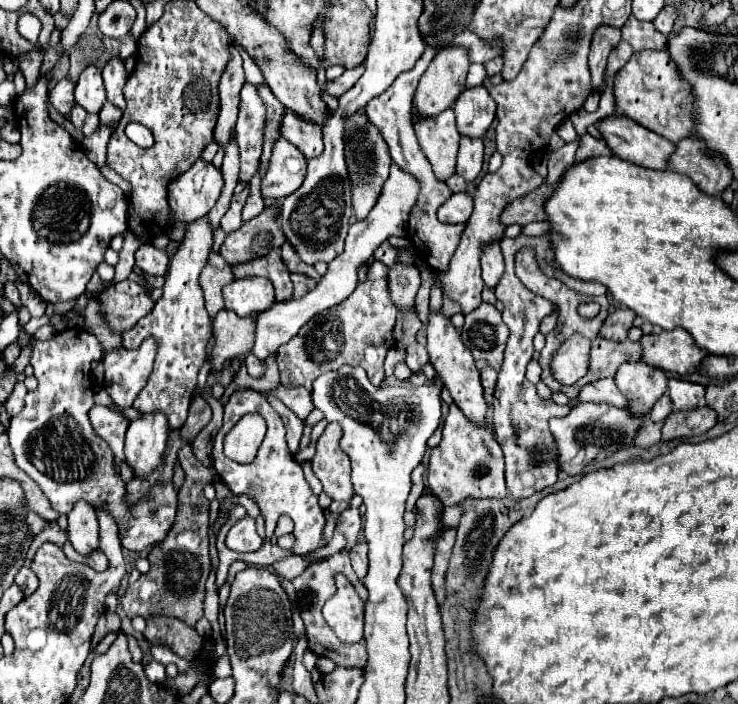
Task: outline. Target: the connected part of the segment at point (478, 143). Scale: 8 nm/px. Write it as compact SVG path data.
M460 139L460 149L458 149L458 161L456 161L456 173L464 179L476 179L482 171L484 163L484 147L482 139Z

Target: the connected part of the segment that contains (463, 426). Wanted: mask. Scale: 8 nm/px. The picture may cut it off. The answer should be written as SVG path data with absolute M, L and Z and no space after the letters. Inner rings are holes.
M452 403L442 427L442 441L430 451L428 483L432 493L436 493L442 503L458 505L466 497L506 497L504 483L504 455L494 439L492 429L482 429L462 415L462 411Z

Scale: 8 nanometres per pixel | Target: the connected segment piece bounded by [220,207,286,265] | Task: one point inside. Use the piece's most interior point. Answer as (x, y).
(256, 237)

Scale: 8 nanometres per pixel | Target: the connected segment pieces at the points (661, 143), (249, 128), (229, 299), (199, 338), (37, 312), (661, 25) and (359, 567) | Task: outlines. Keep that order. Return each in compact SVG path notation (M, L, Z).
M608 115L596 123L596 129L616 157L640 167L666 169L668 155L674 151L674 143L624 115Z
M252 83L240 91L240 113L236 123L236 139L240 145L240 181L250 181L258 169L262 155L264 103Z
M266 277L234 279L224 289L226 309L236 311L238 315L252 315L252 311L266 311L272 305L274 285Z
M202 217L188 227L184 241L180 243L176 255L172 257L160 301L144 319L136 323L136 327L132 327L122 335L126 349L138 349L144 337L148 335L160 341L154 371L148 379L148 385L136 397L134 409L140 413L162 411L168 417L170 429L180 429L186 423L188 407L192 403L192 393L196 387L196 377L200 367L206 361L206 347L212 337L212 319L206 313L202 289L198 283L200 271L206 265L210 247L212 247L212 229L208 223L208 217Z
M18 279L15 281L19 293L21 304L25 307L31 317L39 318L45 312L46 302L43 302L39 295L28 285L21 283Z
M664 7L664 9L658 13L658 17L654 19L654 25L656 25L656 29L658 29L662 35L668 37L668 35L672 33L674 21L676 21L676 11L674 11L674 7Z
M360 541L360 543L358 543L356 547L352 547L352 551L350 551L352 569L356 571L356 575L358 575L360 581L364 581L364 579L366 579L366 573L368 573L368 557L366 557L366 553L368 553L368 547L366 547L364 541Z

